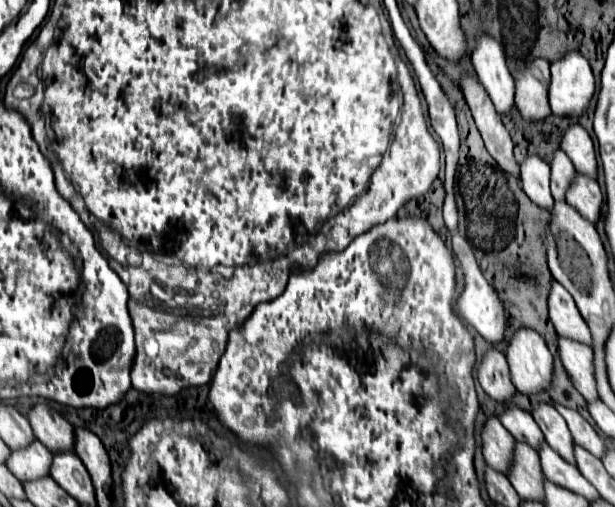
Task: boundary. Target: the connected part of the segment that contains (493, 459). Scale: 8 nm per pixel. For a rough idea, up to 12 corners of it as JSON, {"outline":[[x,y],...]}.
{"outline":[[496,416],[482,430],[486,464],[506,476],[514,436]]}

